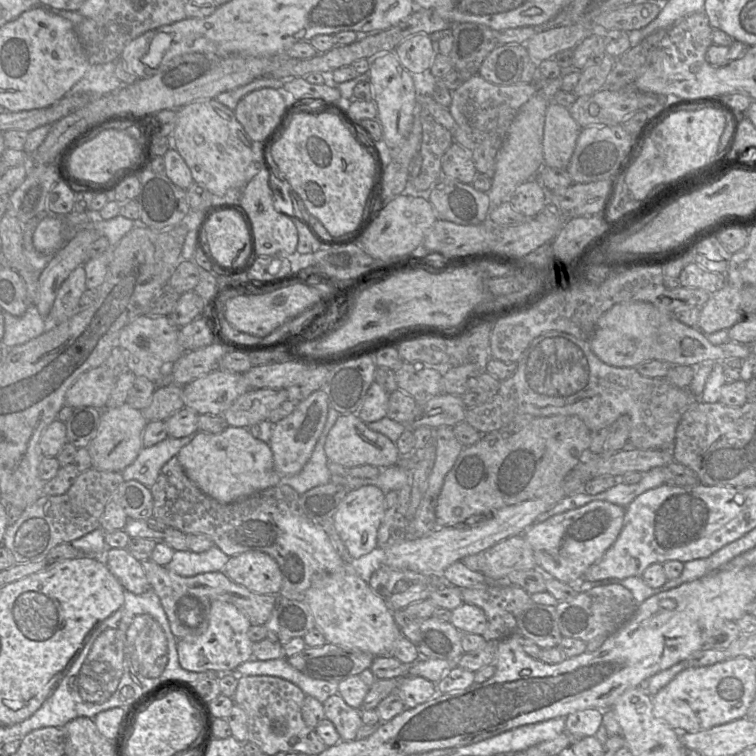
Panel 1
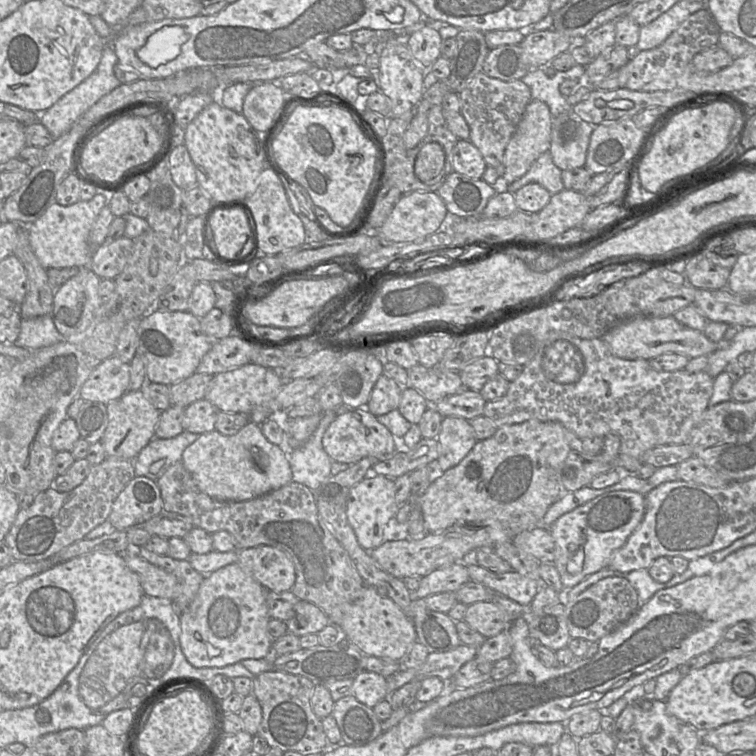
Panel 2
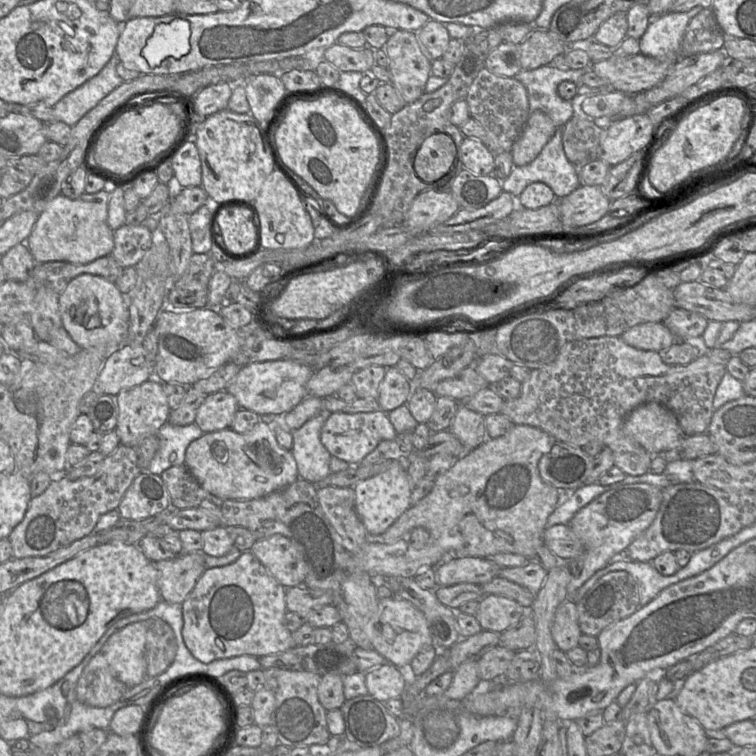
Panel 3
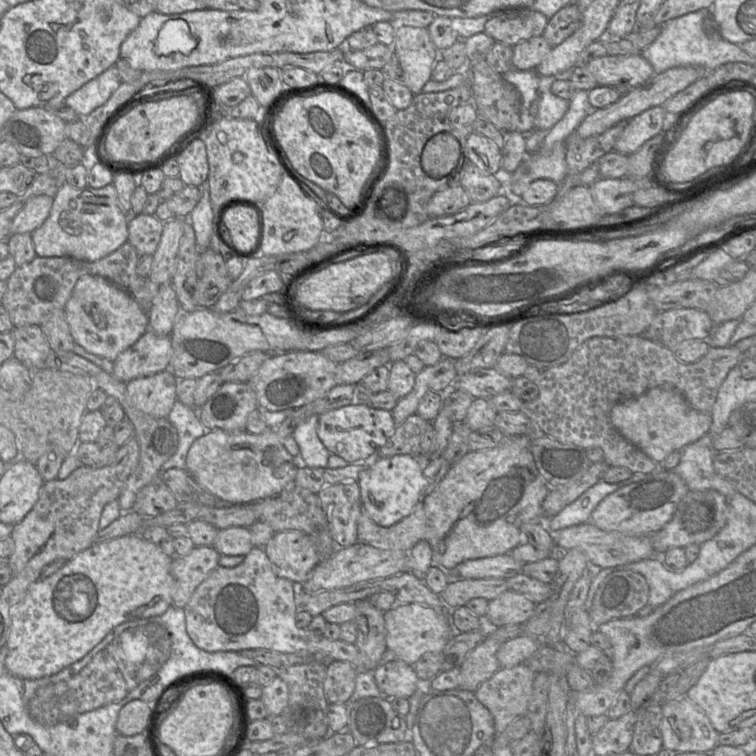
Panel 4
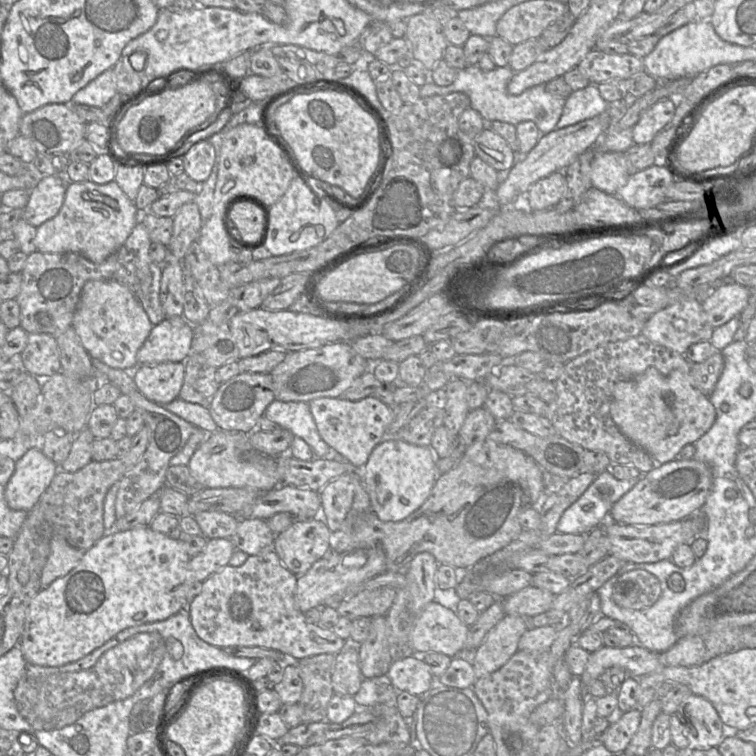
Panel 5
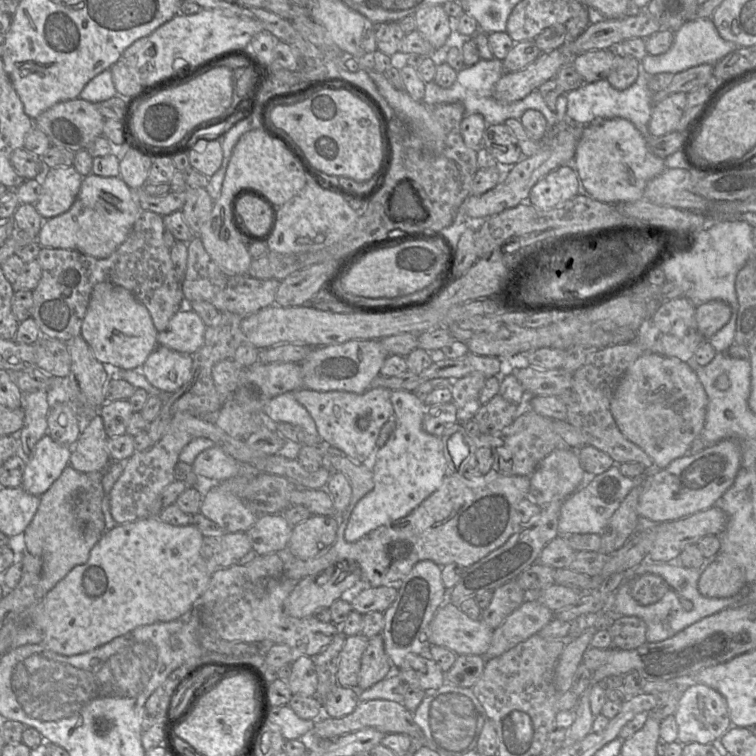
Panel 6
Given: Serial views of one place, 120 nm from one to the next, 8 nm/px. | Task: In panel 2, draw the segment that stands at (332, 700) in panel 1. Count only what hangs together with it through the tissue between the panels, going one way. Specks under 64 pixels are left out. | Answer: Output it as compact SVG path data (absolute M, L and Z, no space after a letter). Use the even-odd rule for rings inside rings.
M345 696L335 701L330 715L336 720L343 744L363 746L383 733L382 722L373 709L354 696Z

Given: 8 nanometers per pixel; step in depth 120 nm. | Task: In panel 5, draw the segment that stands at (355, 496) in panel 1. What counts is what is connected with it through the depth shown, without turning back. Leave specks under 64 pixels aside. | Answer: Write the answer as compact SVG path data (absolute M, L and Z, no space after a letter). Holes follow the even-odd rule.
M384 438L358 472L370 497L371 512L383 522L402 521L420 508L439 477L436 456L430 446L417 446L393 438Z

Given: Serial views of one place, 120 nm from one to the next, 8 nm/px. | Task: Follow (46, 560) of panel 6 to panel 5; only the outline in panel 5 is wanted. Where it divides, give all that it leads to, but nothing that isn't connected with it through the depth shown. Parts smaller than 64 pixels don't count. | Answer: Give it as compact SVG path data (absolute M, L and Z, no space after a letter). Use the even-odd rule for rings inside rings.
M59 535L50 541L50 554L41 575L41 589L47 588L56 579L64 577L81 561L85 551L76 549Z

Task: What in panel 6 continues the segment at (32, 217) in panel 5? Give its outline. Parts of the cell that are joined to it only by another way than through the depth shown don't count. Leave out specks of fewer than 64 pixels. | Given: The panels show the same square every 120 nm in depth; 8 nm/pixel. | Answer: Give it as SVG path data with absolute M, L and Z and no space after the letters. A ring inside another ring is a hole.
M73 166L50 169L42 183L39 200L34 204L44 220L68 211L74 203L82 183Z

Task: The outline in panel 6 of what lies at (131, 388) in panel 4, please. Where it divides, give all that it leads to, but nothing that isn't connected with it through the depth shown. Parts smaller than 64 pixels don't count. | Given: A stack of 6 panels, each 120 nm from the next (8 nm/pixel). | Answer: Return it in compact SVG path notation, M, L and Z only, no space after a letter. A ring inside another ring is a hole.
M157 346L139 370L152 386L172 394L190 379L192 364L192 355Z

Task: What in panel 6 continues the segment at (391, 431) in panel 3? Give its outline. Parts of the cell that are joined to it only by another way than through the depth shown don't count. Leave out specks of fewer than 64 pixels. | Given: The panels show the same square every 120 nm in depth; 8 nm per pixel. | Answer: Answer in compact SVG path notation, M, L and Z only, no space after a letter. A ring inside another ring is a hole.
M383 387L369 388L363 393L321 392L300 388L294 391L293 395L314 420L324 445L338 448L351 460L364 463L369 455L375 452L380 429L388 419L394 417L390 393L391 390Z

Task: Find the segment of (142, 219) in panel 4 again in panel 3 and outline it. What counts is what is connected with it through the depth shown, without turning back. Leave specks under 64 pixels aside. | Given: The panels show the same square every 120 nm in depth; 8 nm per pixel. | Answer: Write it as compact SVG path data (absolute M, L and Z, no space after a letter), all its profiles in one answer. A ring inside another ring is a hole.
M123 224L114 231L111 255L123 268L135 266L151 248L152 234L144 225Z

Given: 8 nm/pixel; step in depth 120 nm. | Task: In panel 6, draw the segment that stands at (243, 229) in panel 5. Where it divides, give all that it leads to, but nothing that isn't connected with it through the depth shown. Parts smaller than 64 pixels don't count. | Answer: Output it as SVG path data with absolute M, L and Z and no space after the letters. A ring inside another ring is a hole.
M246 195L242 197L235 207L242 227L254 237L261 236L268 228L270 210L260 199Z

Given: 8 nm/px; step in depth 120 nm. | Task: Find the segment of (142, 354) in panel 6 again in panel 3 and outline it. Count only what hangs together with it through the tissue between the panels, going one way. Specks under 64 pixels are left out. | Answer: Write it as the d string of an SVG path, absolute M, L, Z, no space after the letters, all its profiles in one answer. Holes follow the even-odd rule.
M81 274L72 279L59 294L59 311L63 328L81 348L105 347L109 356L127 343L129 330L128 297L103 277Z

